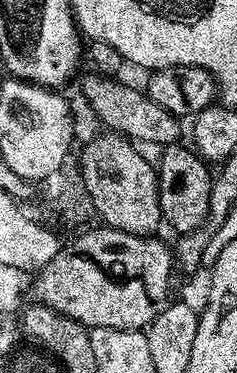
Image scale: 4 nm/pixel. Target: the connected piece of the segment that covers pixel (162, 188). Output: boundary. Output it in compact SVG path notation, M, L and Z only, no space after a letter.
M188 144L166 145L160 153L161 165L159 161L156 171L162 222L166 226L170 225L174 234L193 233L203 223L203 219L207 219L214 174L210 166Z

